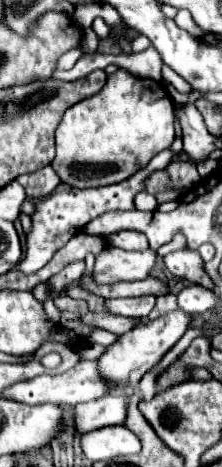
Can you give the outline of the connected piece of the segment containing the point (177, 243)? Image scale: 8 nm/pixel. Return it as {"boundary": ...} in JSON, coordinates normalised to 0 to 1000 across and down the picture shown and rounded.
{"boundary":[[[793,501],[770,518],[725,527],[725,531],[707,535],[707,544],[716,544],[716,548],[752,548],[752,544],[779,540],[779,535],[824,535],[833,531],[842,531],[833,507],[820,501]]]}

